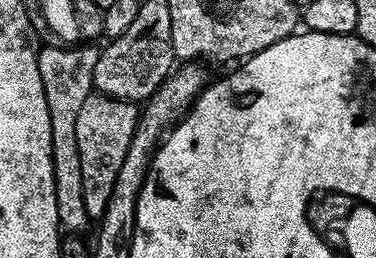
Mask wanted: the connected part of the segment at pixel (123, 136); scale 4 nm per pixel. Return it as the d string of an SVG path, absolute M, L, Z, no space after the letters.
M101 94L84 98L80 114L76 114L76 146L80 150L80 174L84 177L84 210L88 210L91 221L101 220L108 206L108 197L112 195L116 174L120 174L124 154L128 154L139 115L137 103Z

